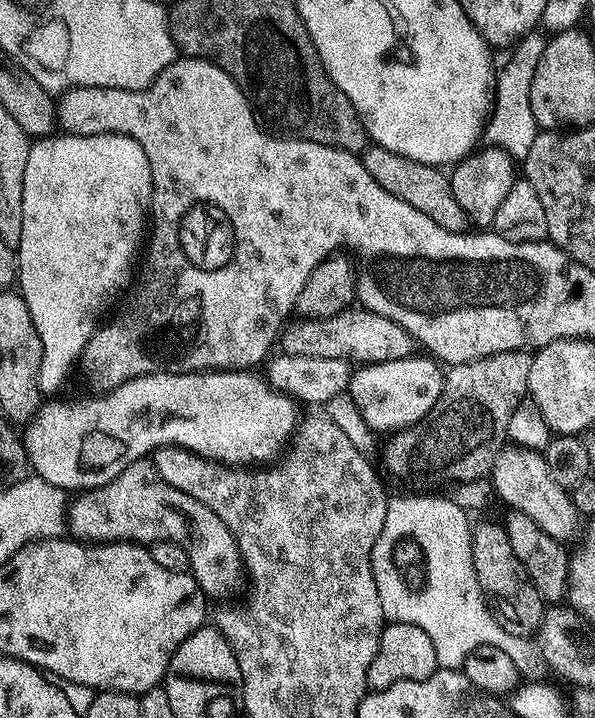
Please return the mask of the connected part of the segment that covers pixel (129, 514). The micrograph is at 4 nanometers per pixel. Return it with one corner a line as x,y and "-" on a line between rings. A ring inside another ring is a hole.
145,458
126,466
118,478
114,478
106,486
101,488
90,488
79,493
80,496
68,505
66,515
66,528
75,539
81,542
93,544
122,544
131,542
141,546
150,546
154,542
178,542
186,554
190,554
192,567
190,574
196,579
196,585
204,592
205,597
228,596
240,584
242,580
242,561
240,551
236,545
234,534
210,510
210,506
202,506
198,498
190,498
190,494
182,494
182,490
174,490
158,474
158,470
152,464
151,459

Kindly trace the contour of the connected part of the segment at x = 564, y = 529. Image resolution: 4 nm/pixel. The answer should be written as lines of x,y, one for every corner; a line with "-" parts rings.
505,446
496,455
490,473
495,499
501,500
514,512
522,512
534,518
550,538
564,542
567,536
576,528
578,513
569,489
558,486
546,467
546,458
543,452
535,452
532,448
523,446

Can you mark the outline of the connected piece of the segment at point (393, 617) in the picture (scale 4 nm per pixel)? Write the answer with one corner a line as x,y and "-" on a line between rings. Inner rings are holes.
395,496
388,501
386,522
382,522
382,534
374,542
372,569
378,586
378,598
382,598
385,621
397,624
406,622
418,626
434,642
434,654
441,668
463,669
464,660
478,646
498,646
518,666
518,674
525,681
543,684
549,679
550,669
546,658
538,650
535,639
515,636
510,630
502,630
500,620
488,607
484,591
474,570
472,557
472,530
468,524
469,513
462,506
445,496
-
409,536
424,551
428,563
428,585
421,592
411,592
404,585
392,551
399,540

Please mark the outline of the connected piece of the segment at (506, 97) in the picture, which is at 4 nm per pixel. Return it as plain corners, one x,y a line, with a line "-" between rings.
533,30
518,40
508,54
510,55
508,60
501,69
500,67
497,69
494,78
493,106
488,120
485,121
485,141
491,147
506,150
515,160
524,159
540,131
539,124
530,109
529,100
530,85
548,41
547,37
545,35
543,37
539,32
541,31

